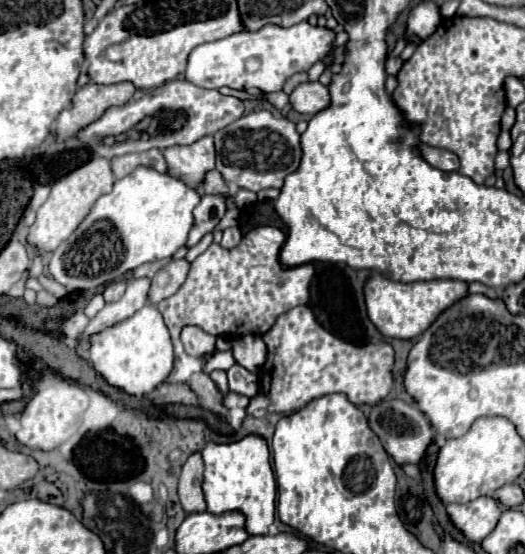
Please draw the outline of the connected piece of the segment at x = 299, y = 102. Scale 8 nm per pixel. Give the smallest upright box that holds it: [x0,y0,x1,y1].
[291,81,331,115]

